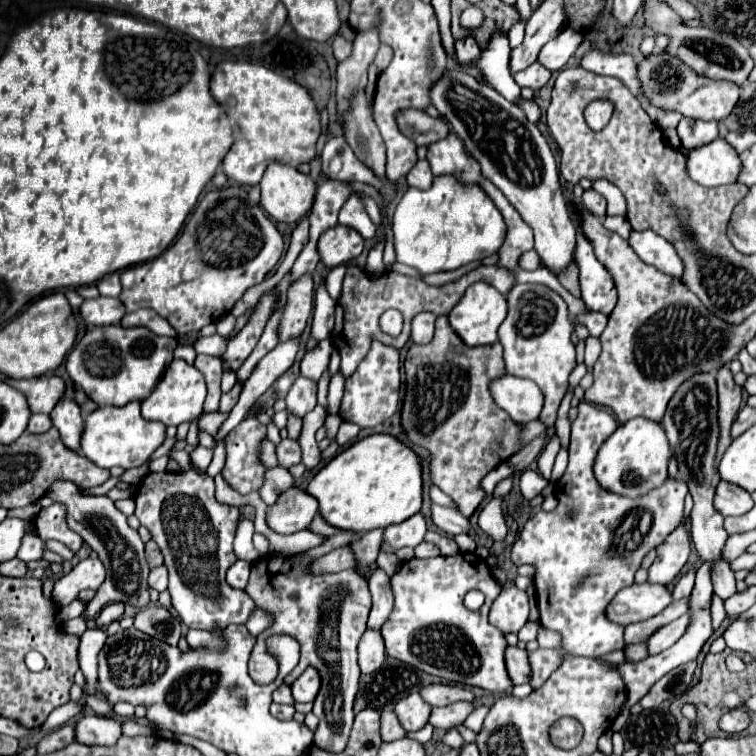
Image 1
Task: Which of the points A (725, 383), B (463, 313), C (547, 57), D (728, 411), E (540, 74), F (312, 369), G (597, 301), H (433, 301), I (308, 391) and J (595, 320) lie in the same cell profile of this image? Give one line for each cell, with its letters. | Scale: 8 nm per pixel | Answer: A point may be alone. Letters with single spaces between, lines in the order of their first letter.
A D
B
C
E
F
G
H
I
J

